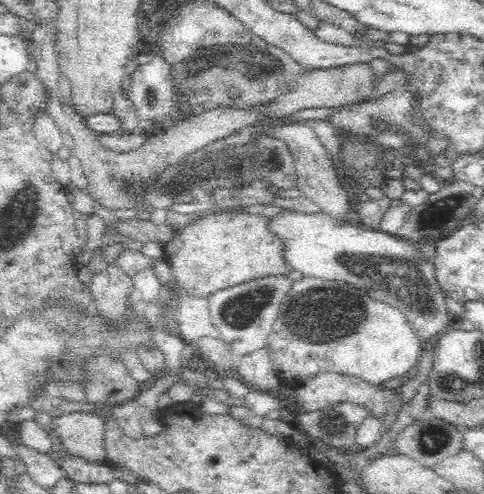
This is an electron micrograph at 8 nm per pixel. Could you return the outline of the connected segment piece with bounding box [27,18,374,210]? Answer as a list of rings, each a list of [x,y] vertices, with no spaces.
[[[42,18],[40,22],[35,23],[27,37],[30,43],[29,53],[38,67],[35,74],[48,84],[47,116],[62,133],[63,146],[68,148],[72,156],[80,160],[83,172],[89,180],[88,194],[96,202],[112,210],[126,206],[130,208],[133,204],[131,201],[135,192],[134,188],[140,189],[144,180],[152,178],[166,164],[172,164],[192,152],[198,152],[206,144],[212,144],[230,134],[239,133],[244,128],[255,127],[256,129],[262,125],[272,126],[273,122],[280,118],[291,121],[291,116],[300,110],[340,109],[346,105],[359,103],[371,95],[374,85],[374,76],[369,66],[344,66],[344,68],[330,70],[306,71],[291,80],[291,86],[286,93],[272,98],[269,102],[246,106],[246,108],[214,107],[213,110],[205,111],[201,116],[192,117],[182,124],[154,134],[154,138],[148,139],[139,149],[127,153],[115,153],[101,143],[99,134],[86,125],[86,120],[73,110],[72,104],[62,105],[60,103],[57,81],[61,75],[55,58],[56,42],[58,42],[56,25],[54,18]]]

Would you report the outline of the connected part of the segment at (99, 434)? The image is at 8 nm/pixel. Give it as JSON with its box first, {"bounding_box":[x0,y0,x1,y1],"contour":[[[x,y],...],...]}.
{"bounding_box":[51,412,108,464],"contour":[[[73,412],[54,418],[51,426],[72,457],[108,464],[104,417]]]}

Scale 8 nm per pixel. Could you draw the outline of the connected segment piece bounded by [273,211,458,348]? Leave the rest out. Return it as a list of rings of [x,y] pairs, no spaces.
[[[296,211],[284,212],[273,218],[275,226],[278,226],[279,234],[287,235],[287,261],[294,269],[303,272],[306,277],[314,276],[324,280],[338,280],[351,284],[354,289],[366,288],[367,295],[376,300],[384,302],[392,308],[398,308],[400,316],[404,317],[408,328],[412,329],[413,336],[423,348],[426,342],[432,342],[434,338],[439,339],[458,321],[448,309],[446,293],[440,286],[436,274],[433,259],[426,259],[418,250],[416,242],[402,238],[395,234],[368,229],[359,225],[334,225],[332,219],[324,212],[307,215]]]

